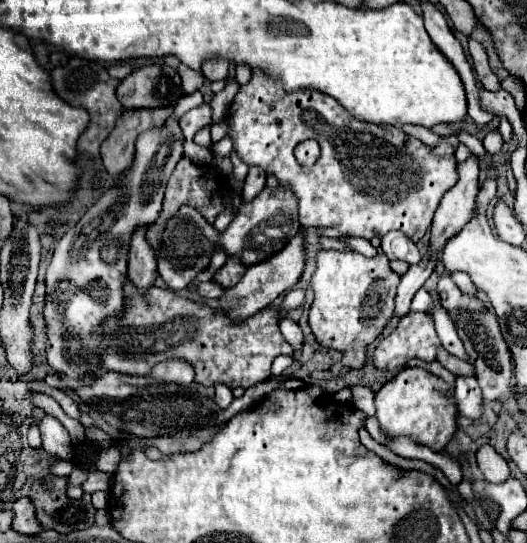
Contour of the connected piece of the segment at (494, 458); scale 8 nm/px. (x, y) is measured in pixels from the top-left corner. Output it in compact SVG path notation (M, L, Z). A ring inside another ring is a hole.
M492 445L480 447L476 453L476 461L478 461L478 467L484 473L484 479L488 483L502 483L510 477L506 459Z

